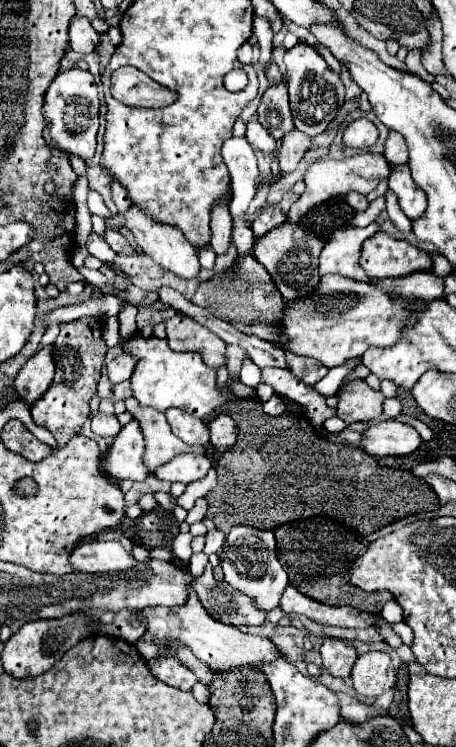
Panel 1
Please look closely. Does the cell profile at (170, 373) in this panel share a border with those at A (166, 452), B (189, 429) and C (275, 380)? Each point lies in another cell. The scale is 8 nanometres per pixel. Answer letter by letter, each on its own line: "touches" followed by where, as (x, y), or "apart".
A: touches (147, 405)
B: touches (184, 411)
C: apart

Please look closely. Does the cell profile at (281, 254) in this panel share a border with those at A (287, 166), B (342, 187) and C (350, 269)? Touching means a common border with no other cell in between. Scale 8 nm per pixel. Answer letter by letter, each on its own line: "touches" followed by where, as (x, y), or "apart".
A: apart
B: touches (293, 221)
C: touches (318, 258)

